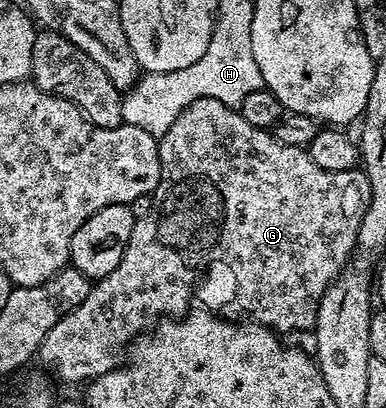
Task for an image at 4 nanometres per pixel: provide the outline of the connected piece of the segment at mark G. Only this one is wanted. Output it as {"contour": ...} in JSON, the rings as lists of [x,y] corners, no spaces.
{"contour":[[[198,98],[198,102],[190,102],[178,118],[174,118],[174,126],[159,137],[160,146],[160,181],[152,193],[152,205],[146,217],[136,221],[130,234],[130,242],[126,242],[126,254],[122,254],[122,262],[110,274],[95,281],[86,294],[86,302],[82,306],[74,306],[70,314],[66,314],[42,338],[38,360],[48,368],[56,368],[56,376],[60,380],[69,380],[76,384],[79,380],[91,382],[102,374],[120,367],[126,349],[137,336],[149,331],[161,318],[179,318],[185,315],[184,296],[193,292],[201,300],[203,307],[225,318],[247,318],[249,321],[271,328],[277,334],[284,332],[304,332],[315,329],[318,306],[322,302],[322,294],[332,285],[333,280],[349,267],[348,259],[357,251],[356,239],[358,226],[362,226],[362,214],[366,214],[366,206],[370,202],[370,182],[368,175],[359,167],[350,170],[322,170],[308,157],[304,148],[295,148],[277,140],[271,131],[250,126],[239,110],[231,104],[223,104],[214,98]]]}

